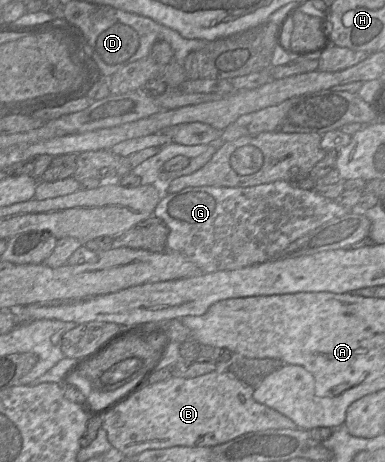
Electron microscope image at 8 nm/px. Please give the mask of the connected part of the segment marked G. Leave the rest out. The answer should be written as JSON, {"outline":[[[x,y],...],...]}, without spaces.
{"outline":[[[287,181],[246,188],[201,186],[187,187],[176,193],[165,192],[154,211],[169,229],[166,250],[182,254],[196,264],[204,273],[236,270],[250,265],[279,258],[295,240],[322,226],[334,218],[350,212],[334,200],[315,190],[304,190]]]}

